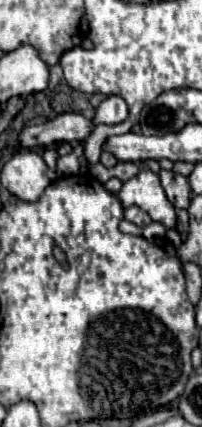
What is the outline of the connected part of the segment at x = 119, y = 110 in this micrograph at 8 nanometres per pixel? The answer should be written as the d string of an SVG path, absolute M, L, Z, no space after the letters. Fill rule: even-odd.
M108 96L96 108L96 124L120 124L128 118L128 106L120 96Z

